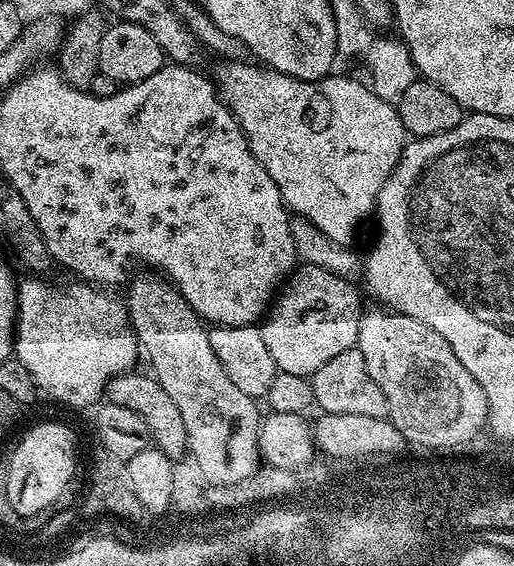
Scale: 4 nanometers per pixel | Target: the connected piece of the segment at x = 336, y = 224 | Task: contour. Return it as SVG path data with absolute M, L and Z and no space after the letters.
M222 60L219 65L221 66L217 69L215 84L218 93L221 94L221 101L233 112L239 127L245 132L251 155L255 155L255 159L259 159L263 171L267 171L267 175L271 175L271 179L275 179L275 187L279 187L279 195L281 200L285 202L286 209L292 211L298 217L315 223L315 227L319 227L319 231L323 231L323 235L327 235L327 239L331 239L340 245L352 246L354 244L353 240L357 237L357 232L361 229L361 224L368 217L370 220L374 216L379 191L383 187L383 183L387 183L391 171L395 171L395 167L401 158L401 153L405 150L407 144L407 134L397 114L396 104L377 97L364 80L363 82L356 81L353 77L330 75L328 77L320 77L317 81L300 81L291 75L283 75L279 71L260 63Z

